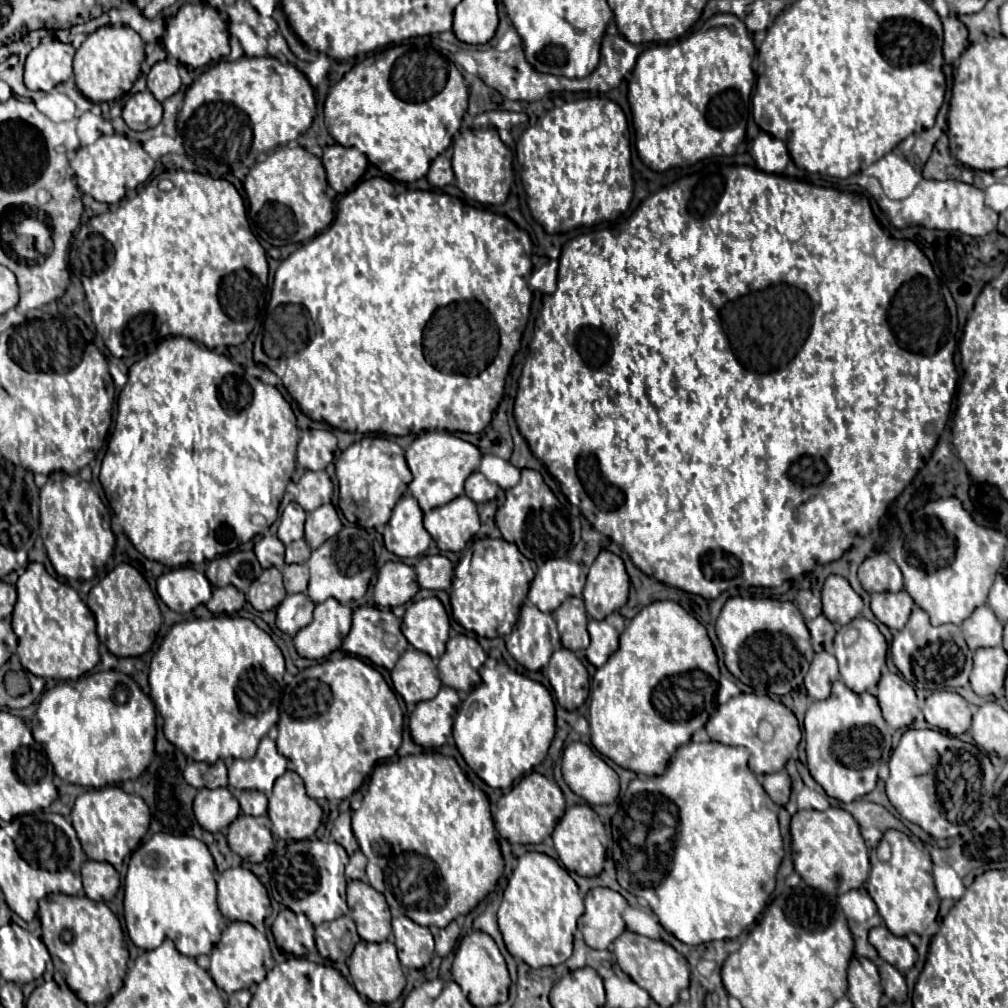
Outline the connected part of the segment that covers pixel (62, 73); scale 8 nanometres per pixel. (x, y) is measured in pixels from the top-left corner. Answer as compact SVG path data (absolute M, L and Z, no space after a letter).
M58 39L40 43L30 51L24 65L24 83L30 91L50 91L72 77L74 47Z

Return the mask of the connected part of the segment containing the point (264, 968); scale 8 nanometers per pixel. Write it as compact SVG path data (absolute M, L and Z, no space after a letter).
M234 921L226 927L220 943L214 947L210 957L212 963L208 967L208 973L212 975L214 983L226 993L248 989L250 985L260 983L275 965L266 935L254 929L250 923L241 921Z

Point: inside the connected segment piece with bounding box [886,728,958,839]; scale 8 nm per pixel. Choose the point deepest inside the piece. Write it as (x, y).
(911, 789)

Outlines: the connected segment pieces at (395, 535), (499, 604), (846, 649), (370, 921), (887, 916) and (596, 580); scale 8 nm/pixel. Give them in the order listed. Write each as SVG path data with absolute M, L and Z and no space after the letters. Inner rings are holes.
M404 493L396 503L392 517L384 529L384 545L398 557L422 555L432 537L422 525L422 511L410 493Z
M478 539L474 545L471 544L470 549L474 551L472 567L471 562L461 560L455 567L450 588L452 617L478 637L493 639L508 635L518 621L520 607L534 579L530 561L518 551L516 545L504 539Z
M856 617L848 627L842 627L834 637L834 655L838 659L840 677L856 693L864 693L864 691L874 693L876 691L880 673L882 673L882 667L884 667L886 651L888 651L888 643L886 643L884 635L878 631L878 627L872 621L868 621L864 617ZM850 629L858 631L858 637L854 641L846 639Z
M348 881L348 907L350 917L358 927L358 935L370 943L382 943L388 939L390 909L384 903L382 895L376 893L364 881Z
M886 831L884 839L892 847L892 857L888 861L878 861L872 855L872 871L868 877L866 891L878 905L878 911L886 923L886 927L898 935L904 937L910 931L916 935L922 935L936 919L940 899L934 889L932 879L932 861L930 855L926 855L922 849L918 849L912 839L900 831Z
M602 551L590 565L590 573L586 577L584 603L588 615L600 621L618 611L628 601L628 589L630 579L624 561L610 551Z

